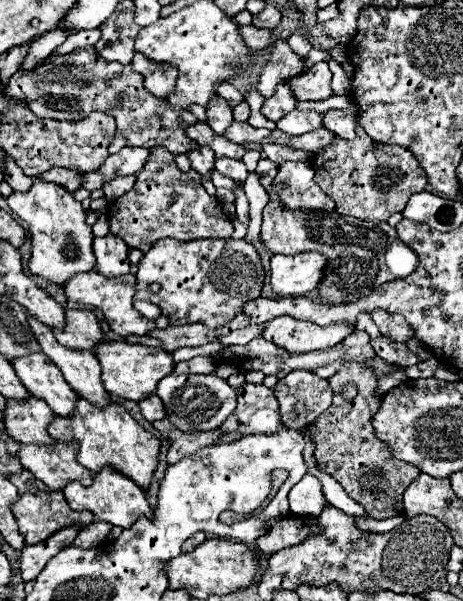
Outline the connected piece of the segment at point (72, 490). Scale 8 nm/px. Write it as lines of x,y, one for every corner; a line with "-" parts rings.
103,468
99,474
95,474
93,478
93,486
85,488
81,486
79,482
69,482
63,490
69,506
73,510
89,510
93,512
99,520
105,520
105,522
111,522
113,526
121,526
121,528
129,528
133,526
133,522
139,518
139,516
147,516
147,518
153,518
153,510
145,498
145,492
133,482
129,480
127,476
115,472
115,470
109,470
109,468

